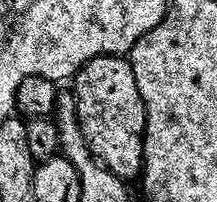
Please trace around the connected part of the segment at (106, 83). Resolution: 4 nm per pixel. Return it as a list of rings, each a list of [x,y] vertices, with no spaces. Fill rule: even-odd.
[[[99,55],[74,76],[76,116],[93,156],[119,179],[132,181],[142,171],[144,157],[144,102],[134,81],[131,62],[122,55]]]

